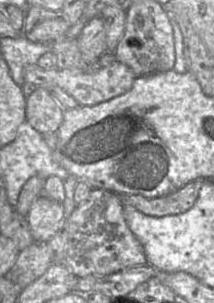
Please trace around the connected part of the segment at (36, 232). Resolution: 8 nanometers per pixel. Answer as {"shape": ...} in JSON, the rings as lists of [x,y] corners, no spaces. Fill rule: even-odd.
{"shape":[[[38,197],[29,209],[27,220],[35,242],[47,242],[65,225],[62,202]]]}

